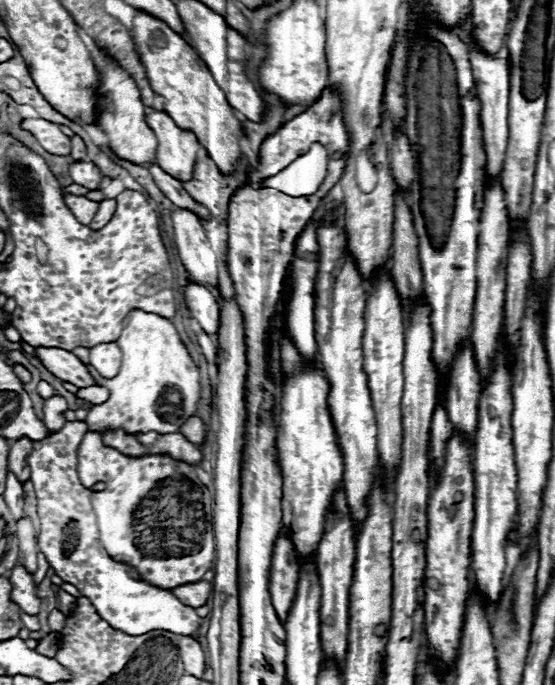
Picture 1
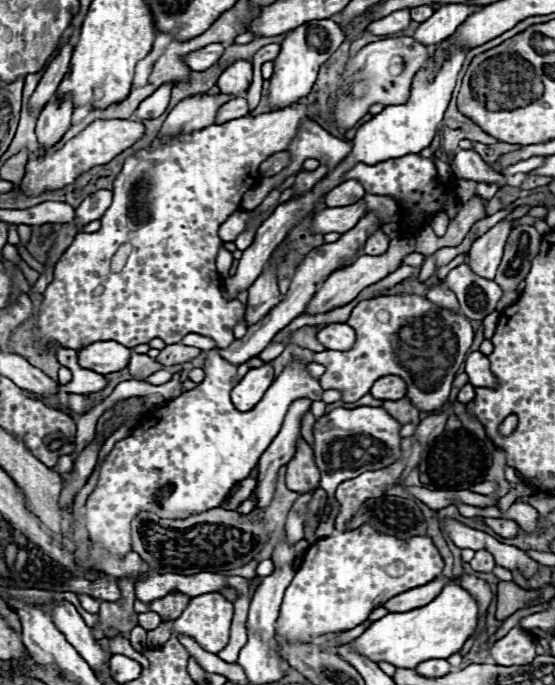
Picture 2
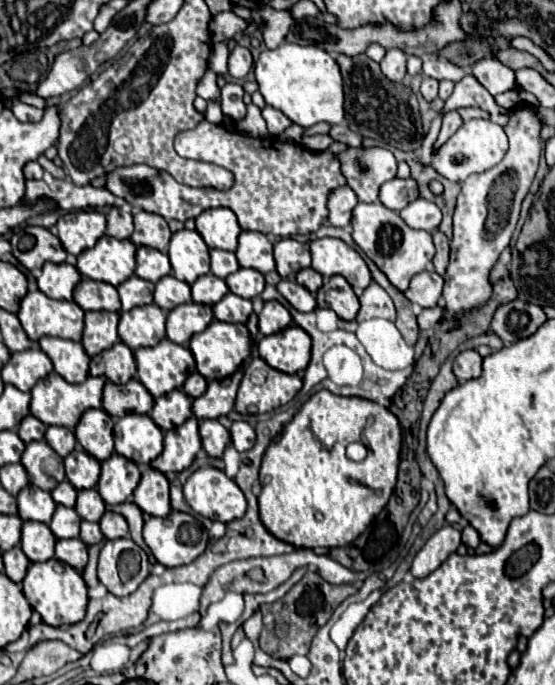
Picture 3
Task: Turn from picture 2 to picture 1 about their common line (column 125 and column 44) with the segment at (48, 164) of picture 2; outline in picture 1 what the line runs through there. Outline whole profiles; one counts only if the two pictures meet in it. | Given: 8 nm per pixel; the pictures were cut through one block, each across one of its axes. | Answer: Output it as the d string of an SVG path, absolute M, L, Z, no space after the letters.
M26 118L20 122L20 128L28 130L46 152L56 156L70 154L70 138L62 134L58 124L50 124L44 118Z

